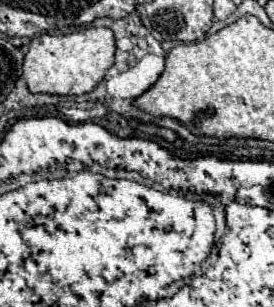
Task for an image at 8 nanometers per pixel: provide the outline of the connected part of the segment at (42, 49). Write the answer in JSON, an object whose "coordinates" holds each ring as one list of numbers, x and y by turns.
{"coordinates":[[88,27,66,35,36,35,24,57,22,77,28,81,32,93,58,93,58,95,84,95,90,93,114,65,116,41,108,27]]}

